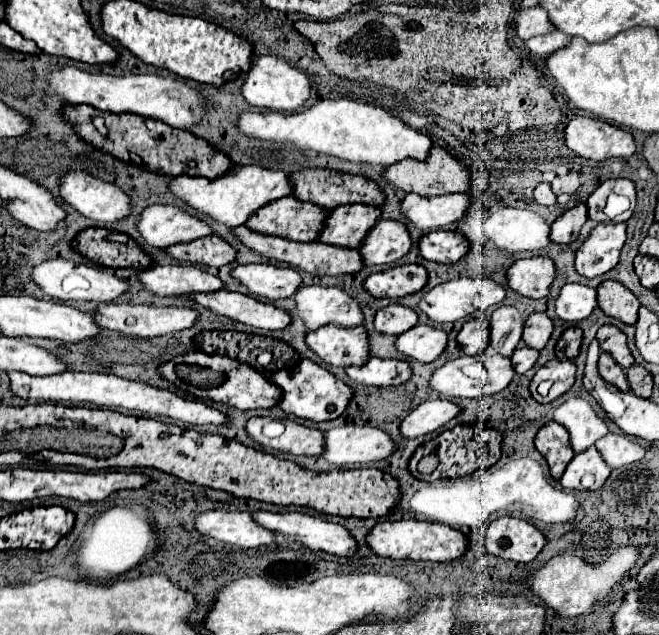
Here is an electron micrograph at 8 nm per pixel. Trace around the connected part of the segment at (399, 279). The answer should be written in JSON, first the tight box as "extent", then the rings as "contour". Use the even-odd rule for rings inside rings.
{"extent":[363,265,427,297],"contour":[[[399,265],[377,271],[363,281],[367,293],[381,297],[405,297],[419,291],[427,283],[427,271],[421,265]]]}

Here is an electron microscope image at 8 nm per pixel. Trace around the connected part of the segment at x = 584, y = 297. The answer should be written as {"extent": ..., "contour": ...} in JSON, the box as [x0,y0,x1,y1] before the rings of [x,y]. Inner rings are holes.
{"extent":[555,283,597,321],"contour":[[[567,283],[561,287],[555,301],[555,313],[563,321],[581,321],[597,307],[595,289],[581,283]]]}

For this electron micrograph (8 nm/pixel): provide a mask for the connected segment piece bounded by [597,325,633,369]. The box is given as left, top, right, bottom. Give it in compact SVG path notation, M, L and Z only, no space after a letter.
M603 325L597 331L597 339L599 339L601 349L607 351L607 353L611 353L613 359L623 369L627 369L627 367L633 365L633 355L627 349L627 337L625 337L625 333L621 329L617 329L613 325Z

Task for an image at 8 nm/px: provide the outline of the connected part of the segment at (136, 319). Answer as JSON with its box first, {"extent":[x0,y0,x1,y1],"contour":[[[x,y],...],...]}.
{"extent":[95,303,197,337],"contour":[[[103,303],[95,311],[95,323],[103,329],[113,329],[123,335],[135,335],[135,337],[157,337],[175,333],[181,329],[187,329],[195,323],[197,311],[191,307],[153,307],[153,305],[115,305],[115,303]]]}

